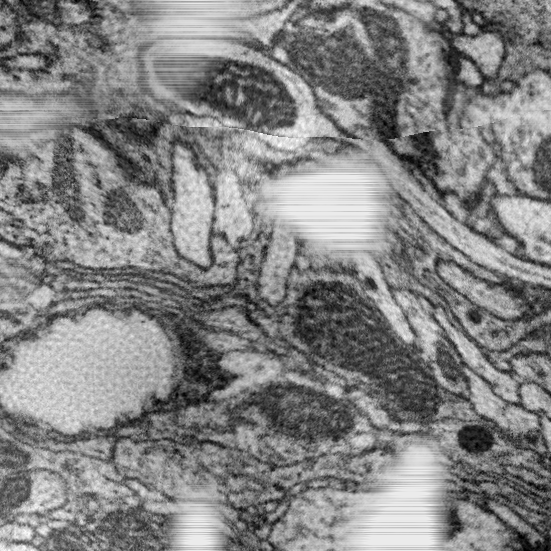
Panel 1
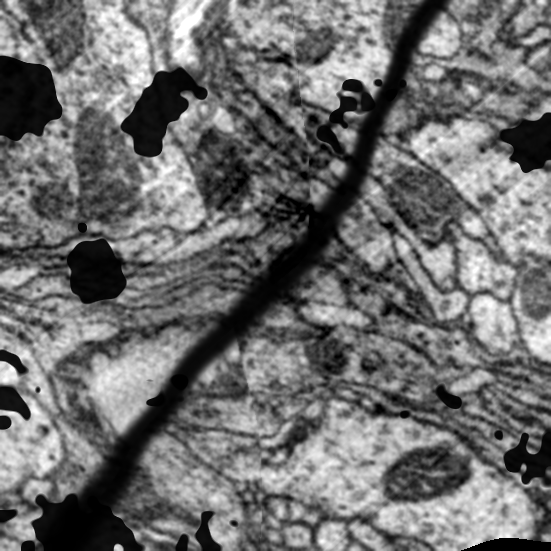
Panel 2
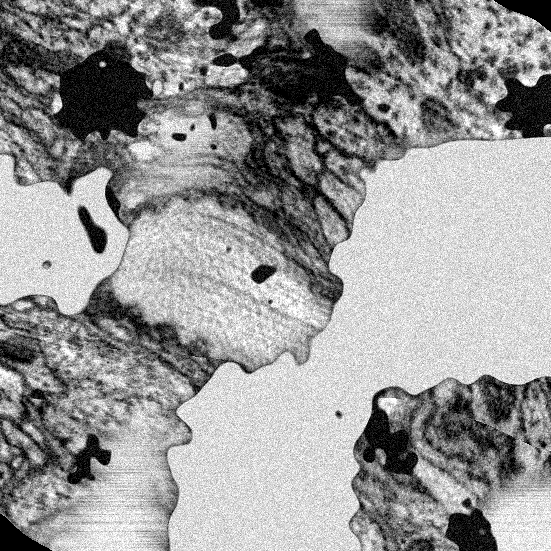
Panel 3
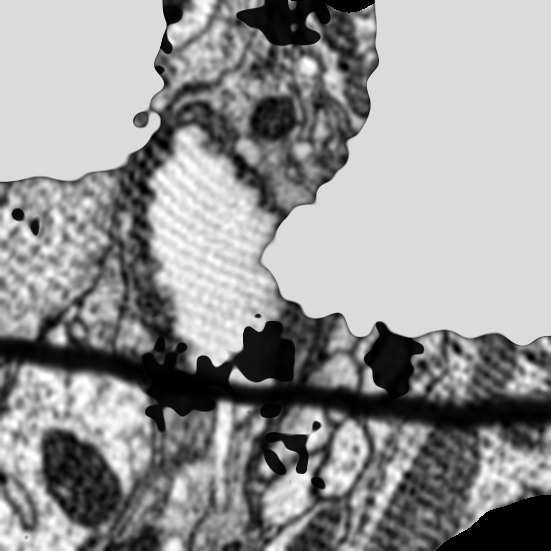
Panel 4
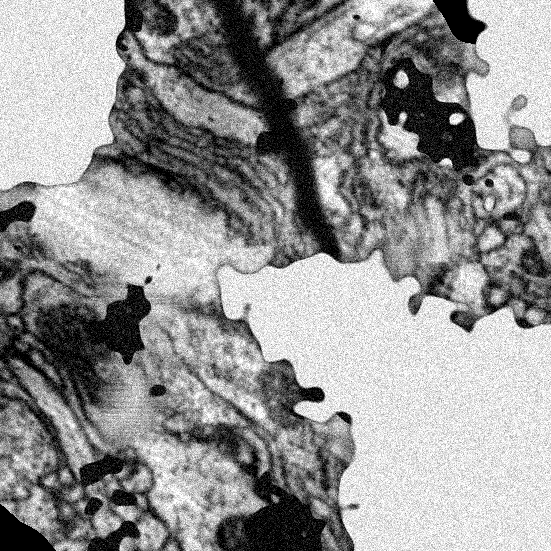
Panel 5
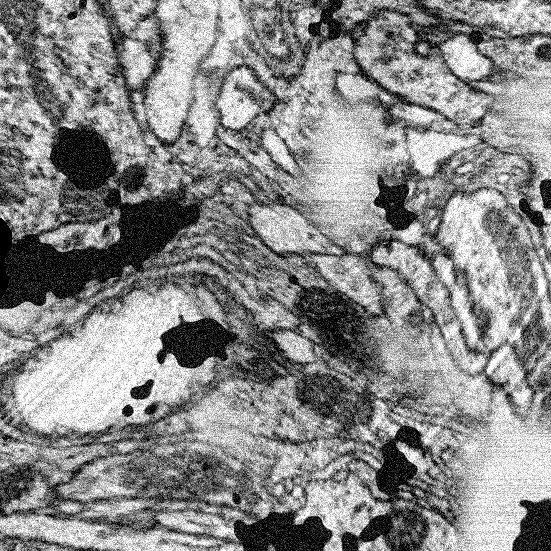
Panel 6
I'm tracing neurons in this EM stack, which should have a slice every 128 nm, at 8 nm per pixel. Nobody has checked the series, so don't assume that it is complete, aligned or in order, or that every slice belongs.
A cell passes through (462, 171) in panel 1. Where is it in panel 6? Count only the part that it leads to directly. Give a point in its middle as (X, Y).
(385, 54)

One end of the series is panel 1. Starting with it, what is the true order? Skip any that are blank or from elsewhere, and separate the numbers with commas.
1, 6, 5, 2, 4, 3

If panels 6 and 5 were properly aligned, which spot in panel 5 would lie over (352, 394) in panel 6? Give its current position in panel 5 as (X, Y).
(287, 398)

